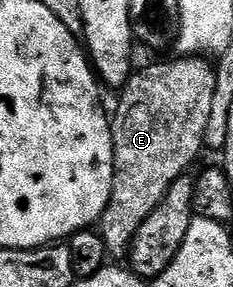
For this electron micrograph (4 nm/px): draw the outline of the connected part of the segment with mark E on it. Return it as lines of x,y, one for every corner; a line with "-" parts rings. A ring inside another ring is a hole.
179,55
176,56
176,61
159,61
156,65
147,65
143,70
132,72
131,77
123,86
118,94
119,106
116,107
115,113
110,118
111,123
111,138
113,139
113,147
115,148
115,186
111,192
109,203
105,207
102,217
97,222
98,232
103,234
105,239
105,247
108,254
112,258
128,256
133,239
137,235
137,231
141,231
141,223
145,223
145,219
149,219
149,215
153,215
153,211
157,211
159,204
165,199
165,195
169,191
169,187
173,187
176,179
184,176
188,172
187,169
199,157
199,152
204,152
205,146
205,131
209,127
209,115
213,111
213,95
217,91
217,75
215,74
215,65
212,64
206,56
203,55

